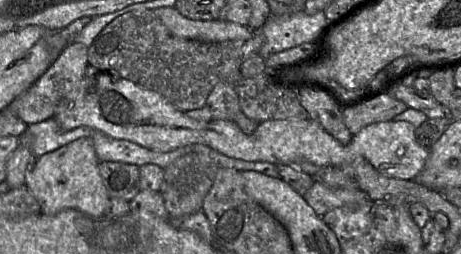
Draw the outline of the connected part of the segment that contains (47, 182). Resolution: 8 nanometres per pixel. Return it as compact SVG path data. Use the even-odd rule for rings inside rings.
M82 137L38 157L26 175L25 185L45 215L75 209L105 223L109 215L110 197L99 173L99 163L91 139Z

